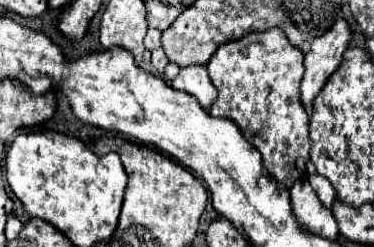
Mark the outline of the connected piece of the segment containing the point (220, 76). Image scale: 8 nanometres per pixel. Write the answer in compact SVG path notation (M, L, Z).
M269 28L265 32L251 32L237 42L229 42L217 48L211 56L209 78L217 88L217 100L213 102L209 114L215 118L233 120L243 132L245 140L251 142L263 156L263 166L267 172L287 188L291 188L297 180L305 178L305 164L309 160L309 116L305 114L299 102L299 82L303 76L303 52L289 44L285 32L281 28Z

